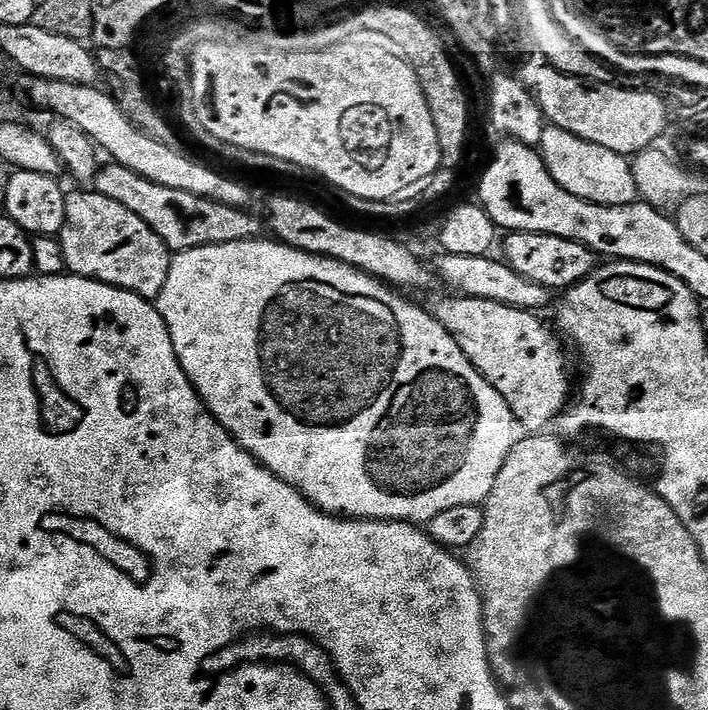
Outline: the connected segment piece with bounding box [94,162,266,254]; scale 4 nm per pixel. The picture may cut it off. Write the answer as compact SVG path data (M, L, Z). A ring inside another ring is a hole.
M108 162L96 172L94 191L106 198L114 198L114 202L126 206L126 210L138 214L158 238L168 248L169 253L185 252L191 248L214 246L226 242L242 240L258 240L265 235L266 224L248 208L235 208L222 202L214 202L210 198L202 198L198 194L186 194L186 190L170 190L170 186L158 186L158 182L150 182L134 170L115 162Z

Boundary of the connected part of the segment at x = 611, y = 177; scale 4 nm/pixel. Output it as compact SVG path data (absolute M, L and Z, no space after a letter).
M551 126L545 127L538 151L562 190L570 190L570 194L595 204L637 203L636 179L629 157L619 156L614 150L606 150L606 146L586 142L566 130Z

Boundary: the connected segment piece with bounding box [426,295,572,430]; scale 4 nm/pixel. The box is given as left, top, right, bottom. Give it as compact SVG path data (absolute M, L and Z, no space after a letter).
M452 296L434 297L426 304L426 310L458 342L462 354L470 358L486 382L502 394L517 421L528 430L545 429L542 427L551 420L553 423L569 407L568 391L572 388L568 360L557 329L534 312L473 296Z

